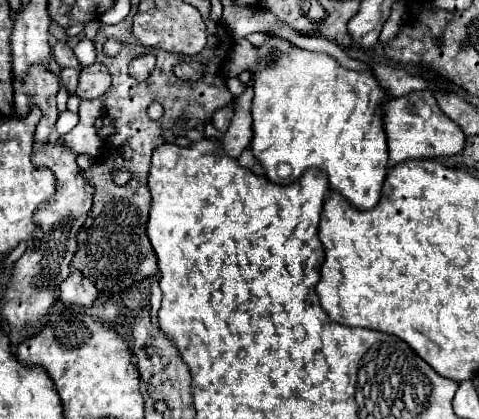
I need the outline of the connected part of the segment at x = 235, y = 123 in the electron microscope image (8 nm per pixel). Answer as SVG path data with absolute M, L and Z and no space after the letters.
M253 76L249 80L249 87L245 89L243 95L237 97L237 105L235 105L235 115L231 119L231 125L227 129L227 133L223 135L223 149L237 159L251 143L253 139L251 105L254 97Z

